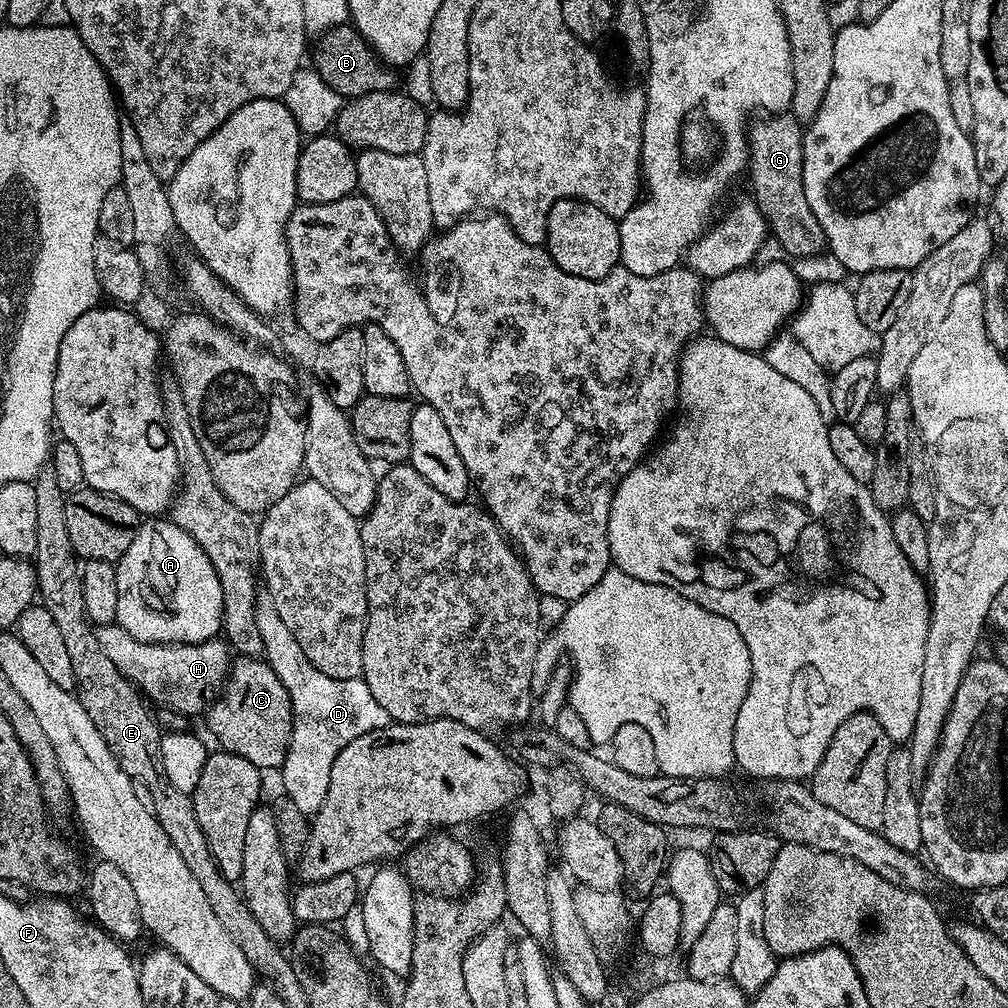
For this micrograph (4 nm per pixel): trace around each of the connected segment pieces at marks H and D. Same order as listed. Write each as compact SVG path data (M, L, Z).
M115 622L103 625L99 629L98 635L106 658L110 658L118 671L135 685L153 705L161 704L161 709L175 712L185 718L196 716L200 711L201 715L212 701L217 699L218 693L225 687L228 679L230 648L223 639L207 640L201 644L147 644L134 638L122 625Z
M257 595L256 614L258 633L261 635L264 647L263 659L267 660L268 665L274 670L274 674L278 674L282 686L286 686L292 703L292 737L282 769L284 792L292 799L292 804L298 811L315 814L326 798L326 790L330 786L330 766L334 766L334 758L338 758L342 746L354 742L354 738L372 732L376 728L385 728L390 721L386 710L382 710L382 706L378 704L374 694L370 694L363 679L335 680L330 678L330 674L322 674L322 670L313 666L310 658L306 658L302 646L298 646L298 638L294 638L294 634L290 634L286 622L282 622L282 618L278 614L278 606L274 606L272 596Z

